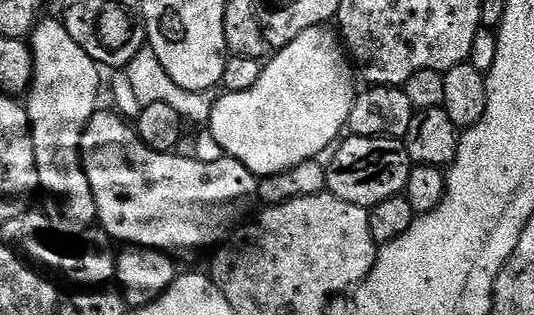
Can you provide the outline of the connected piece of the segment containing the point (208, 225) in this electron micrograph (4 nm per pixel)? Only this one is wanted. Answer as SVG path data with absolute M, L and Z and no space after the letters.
M97 112L91 117L91 122L83 131L81 149L89 188L93 188L98 225L116 243L123 242L119 244L128 247L147 246L164 252L199 250L202 246L215 248L248 217L247 209L256 205L259 178L236 158L218 156L212 162L198 162L195 158L175 152L159 153L145 145L134 127L118 113L103 113Z

